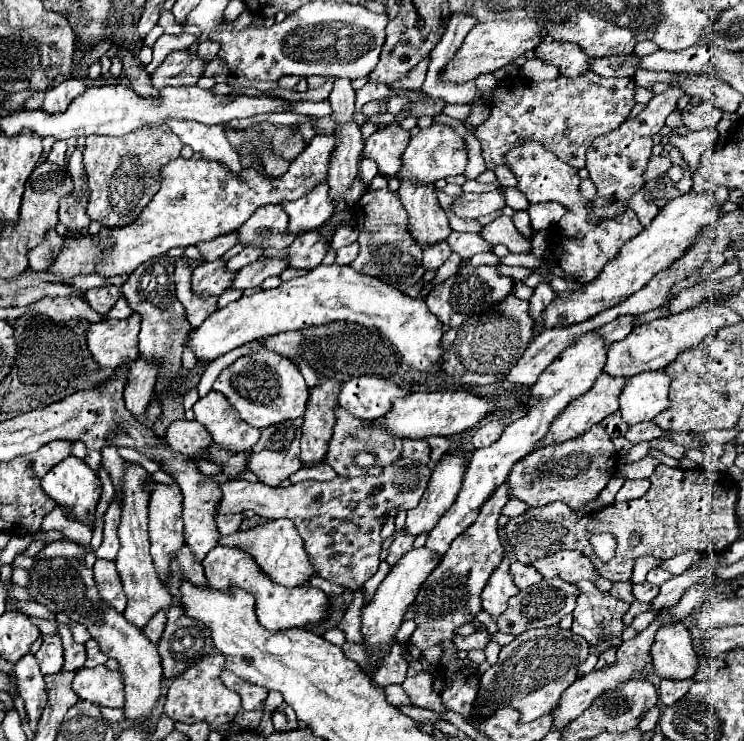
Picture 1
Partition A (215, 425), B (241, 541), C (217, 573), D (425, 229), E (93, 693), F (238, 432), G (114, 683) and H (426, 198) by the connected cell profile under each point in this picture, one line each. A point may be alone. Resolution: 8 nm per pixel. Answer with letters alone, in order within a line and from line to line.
A F
B
C
D H
E G

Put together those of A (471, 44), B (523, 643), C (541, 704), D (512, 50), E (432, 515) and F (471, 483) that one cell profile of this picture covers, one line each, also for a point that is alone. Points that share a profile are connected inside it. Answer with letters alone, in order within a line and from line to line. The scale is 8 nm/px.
A D
B C
E
F

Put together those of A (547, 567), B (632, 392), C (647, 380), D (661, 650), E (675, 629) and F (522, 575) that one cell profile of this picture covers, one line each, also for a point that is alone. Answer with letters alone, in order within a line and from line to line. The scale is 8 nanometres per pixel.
A
B C
D E
F

